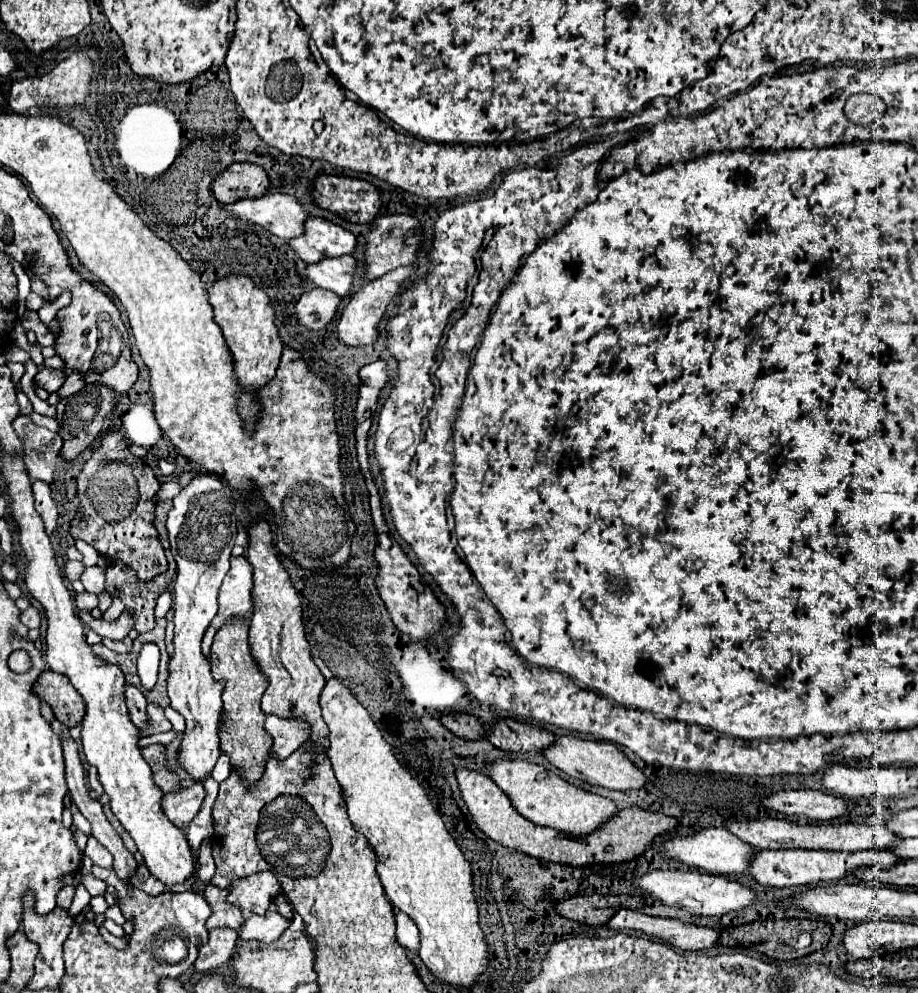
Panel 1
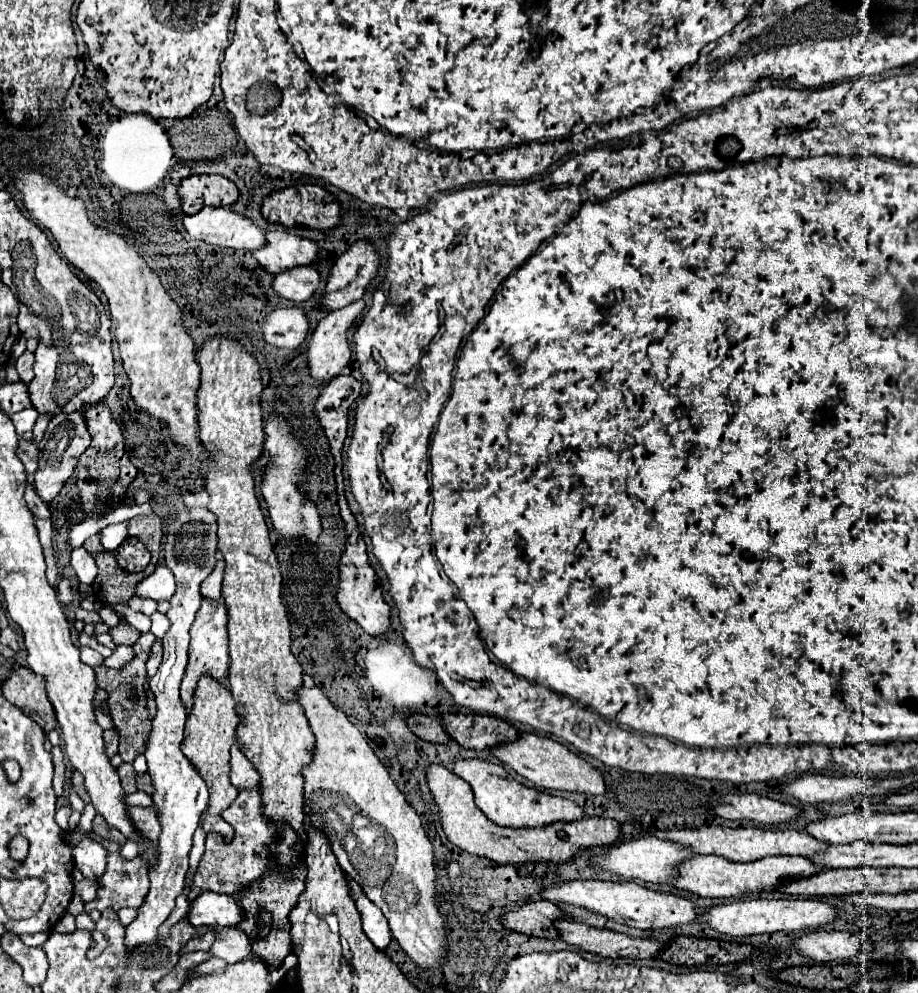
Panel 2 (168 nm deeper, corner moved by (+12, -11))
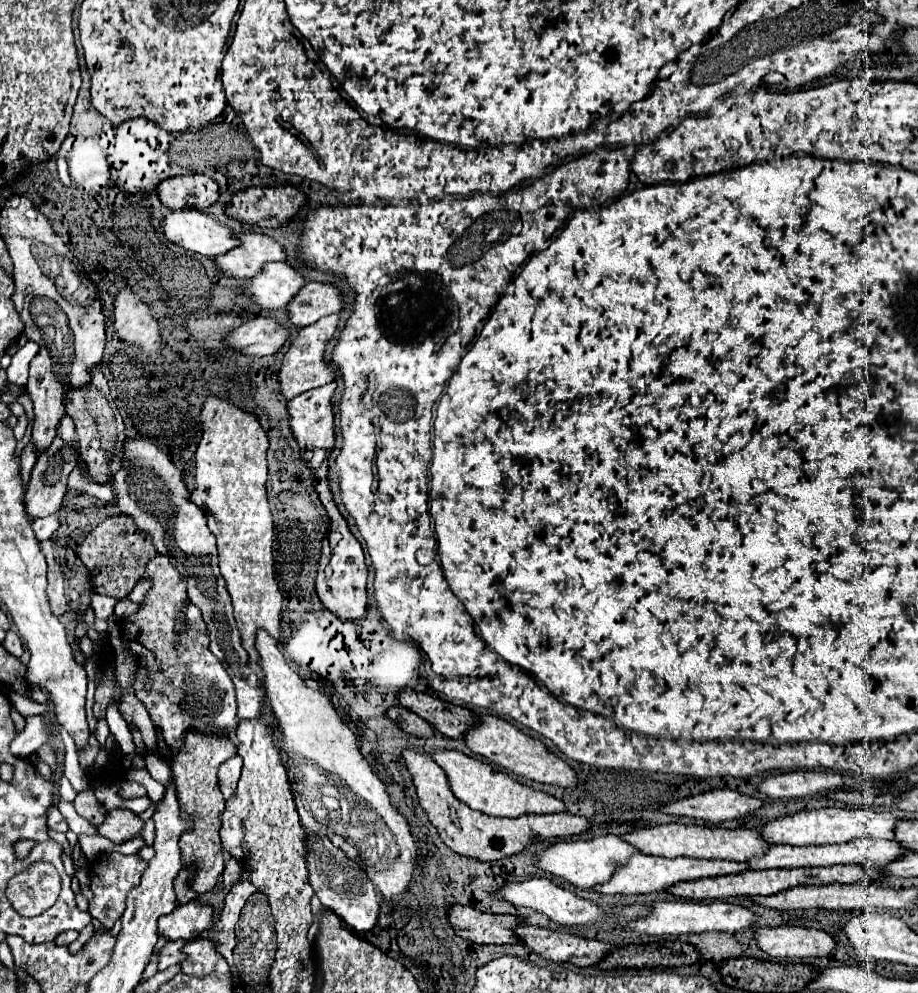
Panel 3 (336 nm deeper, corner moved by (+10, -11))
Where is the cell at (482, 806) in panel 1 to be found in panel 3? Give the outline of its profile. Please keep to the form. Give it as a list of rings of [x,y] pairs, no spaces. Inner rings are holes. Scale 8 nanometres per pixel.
[[[405,750],[403,758],[407,764],[407,770],[413,776],[419,802],[425,808],[431,824],[439,830],[439,836],[443,838],[443,842],[457,854],[493,862],[493,860],[501,860],[501,858],[519,854],[525,850],[525,846],[529,846],[533,842],[571,838],[571,836],[579,836],[579,834],[585,834],[587,830],[591,830],[589,820],[569,814],[569,812],[539,814],[539,816],[527,814],[527,816],[519,816],[519,818],[491,818],[487,814],[481,814],[479,810],[469,808],[451,792],[451,786],[447,784],[447,774],[443,774],[443,768],[439,768],[439,764],[435,764],[429,754]]]

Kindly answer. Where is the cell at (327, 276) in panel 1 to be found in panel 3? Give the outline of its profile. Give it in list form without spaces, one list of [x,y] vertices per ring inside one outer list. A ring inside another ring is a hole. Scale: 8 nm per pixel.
[[[269,262],[263,272],[245,282],[243,290],[255,296],[255,304],[263,310],[285,308],[295,292],[303,288],[305,276],[287,262]]]

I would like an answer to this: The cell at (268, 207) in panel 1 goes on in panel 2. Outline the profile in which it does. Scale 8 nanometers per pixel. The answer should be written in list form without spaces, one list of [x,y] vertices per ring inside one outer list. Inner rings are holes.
[[[205,206],[197,214],[183,216],[181,222],[191,238],[203,240],[211,246],[257,250],[265,244],[265,232],[257,228],[249,218],[229,208]]]

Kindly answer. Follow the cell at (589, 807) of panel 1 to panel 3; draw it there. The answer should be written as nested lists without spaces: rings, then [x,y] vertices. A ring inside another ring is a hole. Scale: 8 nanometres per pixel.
[[[445,750],[445,752],[435,752],[431,756],[445,772],[449,778],[449,786],[453,794],[463,800],[467,806],[473,810],[479,810],[489,816],[503,816],[503,818],[517,818],[523,814],[559,814],[565,812],[565,804],[557,800],[551,794],[539,792],[535,788],[529,788],[517,780],[513,780],[509,774],[493,768],[487,762],[481,762],[477,758],[465,756],[455,750]]]

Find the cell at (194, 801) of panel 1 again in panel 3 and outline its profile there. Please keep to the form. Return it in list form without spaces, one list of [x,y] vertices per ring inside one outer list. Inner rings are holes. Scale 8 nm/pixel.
[[[117,808],[107,814],[105,822],[99,826],[99,834],[115,844],[123,844],[131,838],[141,838],[143,824],[145,822],[139,818],[139,814],[125,808]]]

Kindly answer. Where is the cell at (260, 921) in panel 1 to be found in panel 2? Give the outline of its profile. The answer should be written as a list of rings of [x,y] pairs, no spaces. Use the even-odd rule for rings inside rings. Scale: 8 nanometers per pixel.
[[[219,928],[209,952],[211,956],[225,960],[227,964],[235,964],[251,956],[251,938],[235,928]]]

